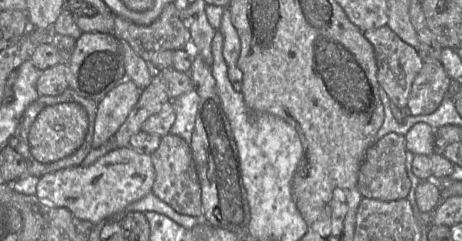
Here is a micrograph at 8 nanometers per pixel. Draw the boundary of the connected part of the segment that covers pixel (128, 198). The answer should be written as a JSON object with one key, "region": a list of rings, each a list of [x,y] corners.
{"region":[[[128,146],[111,149],[87,167],[78,165],[41,176],[35,195],[43,203],[66,208],[74,216],[97,224],[152,192],[154,180],[155,169],[150,156]]]}

